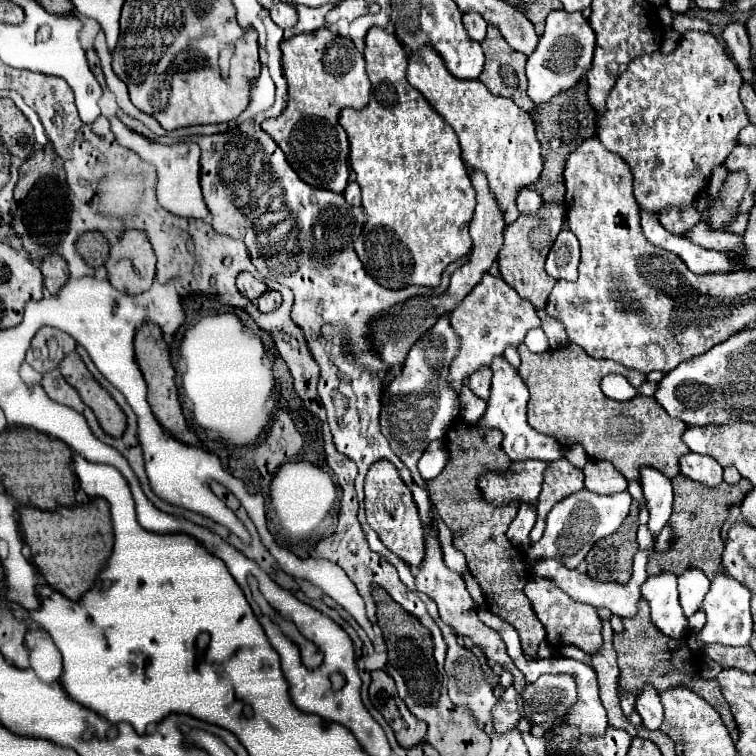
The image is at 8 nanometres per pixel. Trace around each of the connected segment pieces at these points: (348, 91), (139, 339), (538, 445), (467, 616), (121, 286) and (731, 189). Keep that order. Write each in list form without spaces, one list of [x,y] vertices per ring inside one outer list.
[[[326,27],[294,35],[280,45],[284,77],[288,81],[288,107],[274,119],[266,119],[260,127],[266,131],[276,145],[284,151],[286,161],[298,173],[298,177],[318,189],[328,189],[334,193],[342,193],[348,183],[348,135],[338,123],[338,113],[346,107],[364,109],[370,99],[370,79],[366,73],[366,63],[362,53],[354,47],[352,39],[342,37]]]
[[[144,323],[134,337],[134,351],[136,351],[136,361],[140,365],[140,371],[144,375],[144,381],[148,385],[148,403],[156,415],[156,419],[160,421],[160,425],[174,437],[180,439],[186,445],[200,445],[198,437],[188,429],[186,419],[182,415],[182,407],[178,401],[178,391],[176,391],[176,383],[174,383],[174,369],[170,363],[170,347],[166,345],[162,331],[156,323]]]
[[[496,355],[492,359],[492,393],[488,399],[488,407],[484,417],[480,419],[480,427],[498,427],[504,433],[504,451],[512,461],[522,459],[542,459],[554,461],[564,457],[564,449],[552,439],[542,433],[536,433],[526,421],[526,403],[528,403],[528,387],[520,379],[518,371],[504,359],[504,355]]]
[[[436,523],[434,527],[430,529],[430,533],[426,535],[426,559],[422,563],[422,567],[418,569],[416,573],[416,589],[422,591],[424,595],[428,595],[436,605],[438,605],[438,613],[440,613],[440,619],[450,625],[458,635],[462,637],[470,637],[478,647],[482,647],[484,655],[488,657],[488,661],[494,661],[494,663],[500,663],[504,669],[508,669],[512,675],[514,675],[514,687],[518,689],[518,693],[522,693],[524,689],[524,679],[520,675],[520,671],[516,671],[516,665],[512,663],[512,659],[508,659],[508,653],[506,653],[506,647],[504,647],[504,641],[500,639],[500,635],[496,631],[492,631],[490,627],[486,627],[484,623],[480,623],[478,619],[478,613],[476,613],[476,603],[474,599],[470,597],[466,585],[464,585],[464,579],[460,573],[456,571],[450,571],[442,559],[442,549],[440,549],[440,543],[436,539],[438,531],[436,531]]]
[[[126,231],[124,237],[112,247],[110,251],[110,259],[106,261],[106,269],[108,269],[108,281],[120,291],[120,293],[128,293],[128,295],[138,295],[150,289],[150,285],[154,283],[156,277],[156,257],[152,255],[152,247],[146,241],[146,235],[142,231]]]
[[[728,173],[724,181],[724,189],[720,189],[718,199],[710,199],[712,203],[708,205],[708,227],[712,231],[722,231],[728,227],[740,213],[740,203],[744,197],[744,191],[748,187],[748,177],[740,173]]]

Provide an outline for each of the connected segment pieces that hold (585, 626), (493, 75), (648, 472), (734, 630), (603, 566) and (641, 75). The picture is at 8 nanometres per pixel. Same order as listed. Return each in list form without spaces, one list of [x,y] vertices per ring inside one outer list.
[[[534,575],[524,585],[524,593],[532,603],[536,617],[544,625],[546,641],[550,643],[550,647],[554,651],[558,651],[566,645],[574,645],[574,647],[586,651],[588,655],[594,655],[600,649],[600,645],[602,645],[602,619],[598,617],[596,607],[574,601],[552,579],[544,579],[544,577],[538,577],[538,575]]]
[[[488,25],[488,35],[482,41],[482,49],[486,55],[484,71],[478,77],[492,95],[512,99],[522,111],[532,109],[532,101],[526,95],[526,57],[518,51],[510,49],[498,27]]]
[[[654,467],[640,469],[640,485],[644,491],[646,507],[650,513],[648,527],[656,537],[660,529],[668,523],[672,513],[672,483]]]
[[[720,571],[720,575],[716,575],[712,581],[712,587],[704,599],[704,607],[706,607],[708,621],[698,635],[706,645],[710,643],[732,645],[732,647],[748,645],[750,635],[754,631],[752,631],[752,613],[750,613],[750,591],[742,583],[738,583],[736,579]]]
[[[636,501],[630,507],[630,515],[622,523],[622,527],[596,543],[588,555],[588,575],[598,581],[614,581],[626,583],[632,575],[632,559],[638,551],[636,529],[638,529],[638,505]]]
[[[702,31],[684,33],[676,49],[668,55],[656,51],[634,59],[616,79],[606,99],[606,113],[598,117],[596,135],[608,151],[620,155],[630,165],[634,175],[634,197],[640,209],[658,215],[662,207],[686,207],[692,203],[692,197],[696,199],[696,195],[706,189],[712,169],[726,161],[736,145],[736,135],[750,123],[738,97],[740,85],[742,77],[734,61],[710,33]]]

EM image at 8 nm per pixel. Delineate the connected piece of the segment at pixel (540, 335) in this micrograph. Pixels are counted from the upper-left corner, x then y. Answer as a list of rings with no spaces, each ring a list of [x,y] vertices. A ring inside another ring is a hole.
[[[538,327],[538,329],[532,329],[528,331],[526,339],[524,339],[524,345],[532,351],[532,353],[544,353],[548,349],[548,337],[544,335],[544,331]]]

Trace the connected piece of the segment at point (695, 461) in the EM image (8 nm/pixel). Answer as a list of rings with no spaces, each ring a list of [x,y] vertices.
[[[692,453],[682,455],[680,473],[708,487],[718,487],[722,481],[722,467],[712,457],[706,457],[706,455],[692,455]]]

